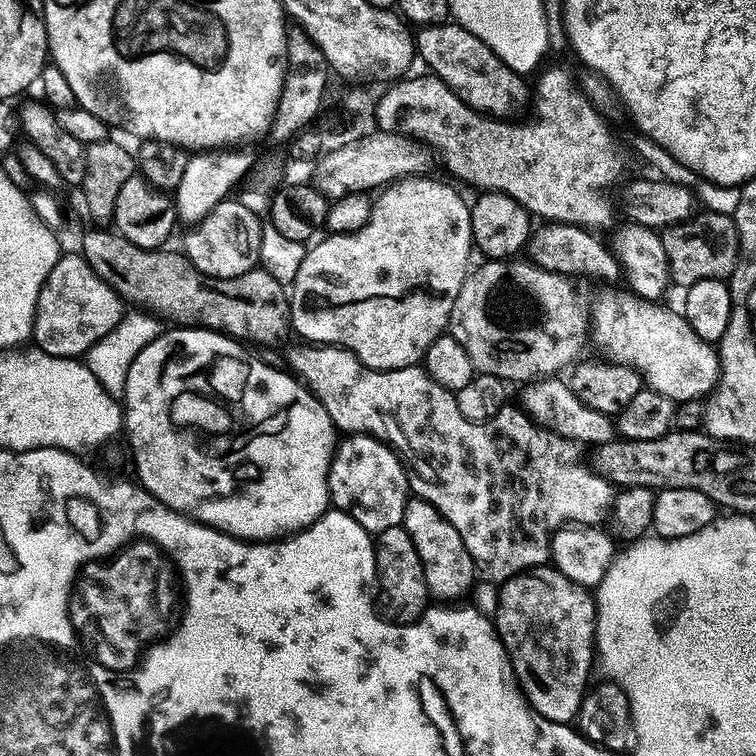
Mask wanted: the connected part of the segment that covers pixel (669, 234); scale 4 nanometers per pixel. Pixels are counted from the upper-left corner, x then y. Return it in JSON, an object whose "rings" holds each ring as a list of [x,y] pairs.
{"rings":[[[708,212],[705,216],[693,215],[691,220],[671,224],[660,232],[662,250],[666,250],[668,275],[673,285],[681,284],[687,290],[694,282],[703,280],[727,281],[740,259],[740,239],[736,233],[736,222],[731,215]]]}

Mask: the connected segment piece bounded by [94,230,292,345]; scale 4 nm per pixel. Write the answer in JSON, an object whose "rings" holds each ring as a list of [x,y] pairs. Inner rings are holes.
{"rings":[[[100,230],[96,236],[94,267],[96,273],[120,295],[121,301],[128,303],[129,300],[132,306],[143,306],[161,321],[172,320],[168,322],[176,326],[223,332],[225,336],[249,345],[280,344],[290,336],[289,293],[285,285],[278,283],[263,267],[254,267],[234,278],[222,278],[194,267],[187,255],[179,251],[166,251],[142,249],[116,230]]]}

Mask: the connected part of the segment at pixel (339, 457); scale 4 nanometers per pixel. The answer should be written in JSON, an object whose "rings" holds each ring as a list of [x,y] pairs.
{"rings":[[[352,434],[339,441],[332,465],[328,468],[328,494],[333,509],[350,513],[369,534],[378,534],[387,528],[401,527],[404,522],[404,511],[410,499],[408,479],[399,458],[383,440],[375,440],[367,434]]]}

